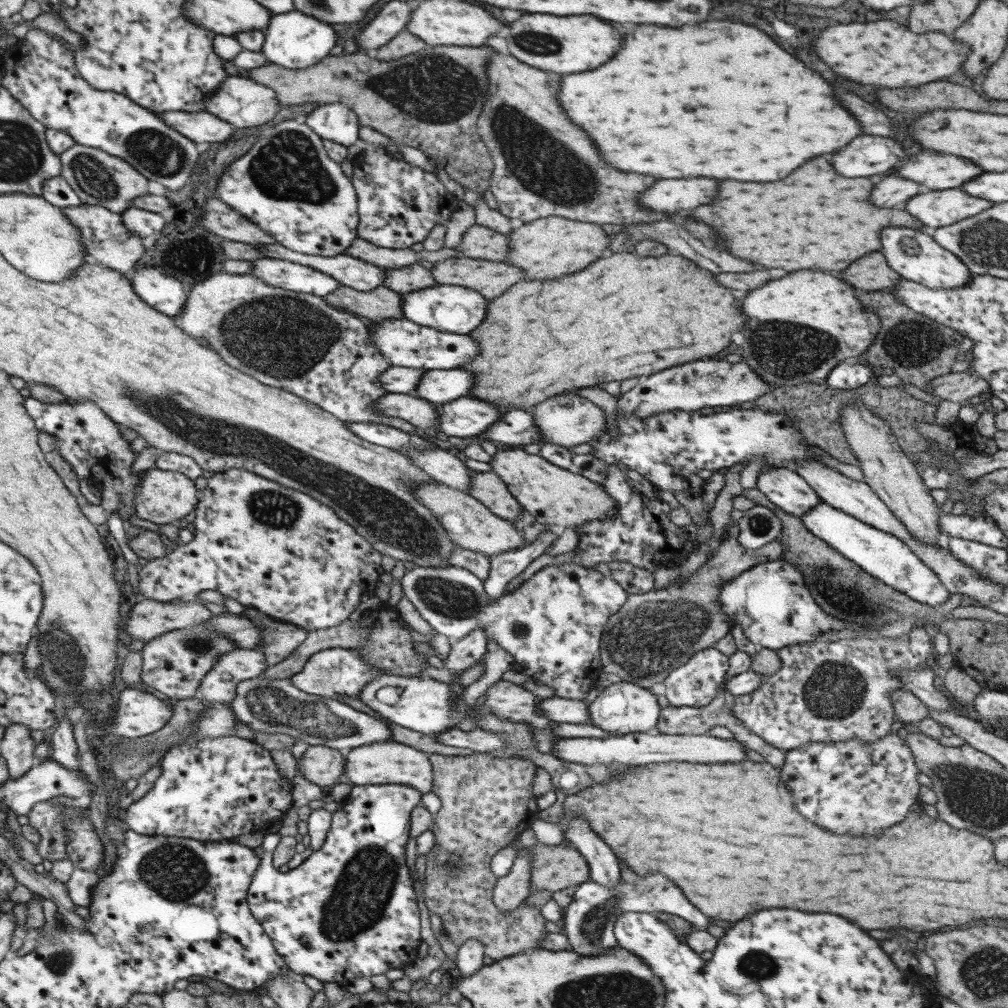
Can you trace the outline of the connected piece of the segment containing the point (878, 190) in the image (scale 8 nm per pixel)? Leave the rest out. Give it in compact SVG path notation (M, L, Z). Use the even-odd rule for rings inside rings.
M886 176L878 184L874 184L870 202L880 208L892 208L900 202L906 202L908 198L912 198L918 192L920 192L920 186L916 182L910 182L910 180L904 180L898 176Z

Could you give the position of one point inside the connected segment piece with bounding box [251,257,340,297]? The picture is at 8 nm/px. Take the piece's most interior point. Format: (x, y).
(287, 275)

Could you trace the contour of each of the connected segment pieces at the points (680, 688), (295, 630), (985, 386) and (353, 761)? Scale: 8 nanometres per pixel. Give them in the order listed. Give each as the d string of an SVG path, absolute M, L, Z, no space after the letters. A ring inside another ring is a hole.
M714 647L704 650L690 657L686 665L673 670L664 679L664 696L672 706L693 706L700 708L710 704L718 695L718 690L725 680L730 668L729 657L716 650Z
M245 607L242 616L248 617L255 622L263 632L263 641L256 650L264 652L266 666L272 667L283 662L286 657L292 655L299 644L306 640L309 633L295 624L285 624L274 621L267 614L261 613L254 608Z
M967 371L950 372L944 376L939 376L930 380L931 394L938 396L941 401L950 400L950 402L968 403L968 399L973 396L979 396L985 392L991 392L988 382L978 376L972 376Z
M386 741L362 745L345 753L344 780L352 786L385 784L408 785L418 789L420 794L432 792L433 766L428 753L397 741Z

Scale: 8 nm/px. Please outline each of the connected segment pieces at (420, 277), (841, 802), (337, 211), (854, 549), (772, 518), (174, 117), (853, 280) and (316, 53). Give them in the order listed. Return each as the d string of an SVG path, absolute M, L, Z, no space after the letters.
M420 263L409 264L402 268L387 268L383 278L383 285L386 288L402 296L436 284L437 282L434 280L431 271L422 267Z
M888 733L886 736L863 743L860 738L852 737L845 741L824 741L805 744L785 751L784 764L779 768L781 782L794 795L796 810L810 820L812 824L822 826L832 834L881 834L907 818L908 812L917 808L920 784L918 774L921 768L916 766L911 746L900 736Z
M295 120L280 122L274 128L272 138L264 138L264 148L262 148L262 140L257 141L249 148L248 152L228 166L224 174L222 174L222 178L218 180L214 196L217 196L222 202L225 202L232 210L245 216L250 222L256 224L258 228L271 234L278 243L282 244L282 246L285 246L290 250L295 250L296 252L326 257L336 256L345 252L358 236L357 228L359 225L359 214L357 211L355 188L350 179L348 179L344 175L344 172L342 172L340 163L332 160L327 155L325 146L323 145L323 139L321 139L320 136L318 136L306 123L298 124Z
M820 501L815 507L805 512L801 521L812 535L824 540L845 558L909 598L933 607L944 604L950 598L951 593L940 584L938 575L923 564L922 560L900 539L876 530L824 501Z
M755 505L738 520L738 543L746 549L758 549L781 536L784 525L771 508Z
M160 112L158 119L162 119L176 132L197 142L225 142L232 138L231 124L218 119L212 114L202 112Z
M870 252L858 260L854 260L844 272L842 280L852 284L854 288L862 290L882 290L897 285L901 276L892 272L892 268L886 266L886 260L880 252Z
M297 10L273 15L264 33L265 41L261 54L266 57L268 63L292 70L309 68L320 63L338 44L338 35L336 30L332 29L332 25Z

